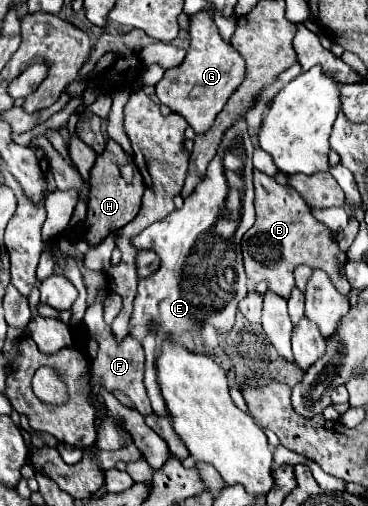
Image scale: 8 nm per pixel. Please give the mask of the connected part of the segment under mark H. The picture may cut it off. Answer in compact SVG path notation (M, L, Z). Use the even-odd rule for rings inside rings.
M113 140L107 142L105 150L97 156L93 168L91 168L91 192L89 192L89 208L87 208L87 220L85 220L85 232L83 238L89 242L89 246L99 244L107 234L123 228L127 222L131 222L139 208L141 208L141 198L145 192L143 178L133 176L131 180L123 180L119 174L119 166L123 164L133 164L133 158L121 150L121 146Z

